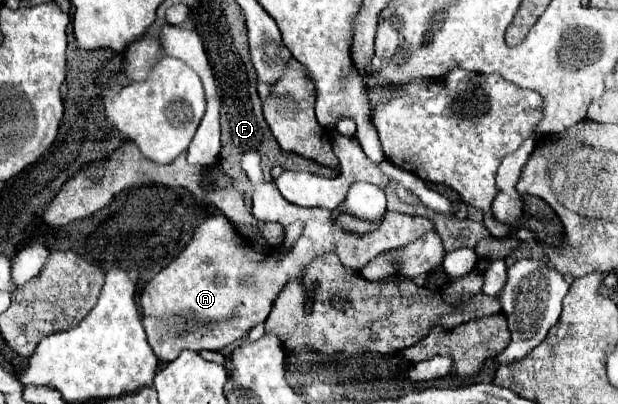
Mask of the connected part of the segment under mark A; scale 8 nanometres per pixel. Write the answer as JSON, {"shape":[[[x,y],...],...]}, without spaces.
{"shape":[[[281,198],[281,214],[283,214],[283,224],[289,226],[293,222],[303,222],[303,232],[301,232],[301,242],[295,242],[287,252],[283,252],[283,248],[261,248],[261,250],[233,250],[233,248],[225,248],[223,242],[223,228],[215,228],[211,232],[205,232],[205,244],[203,244],[203,236],[201,236],[201,250],[199,250],[199,242],[197,242],[197,250],[191,252],[191,242],[185,246],[185,250],[167,266],[163,268],[159,274],[155,274],[155,278],[151,282],[147,282],[147,286],[141,292],[141,310],[143,310],[143,326],[147,328],[147,340],[153,348],[153,352],[157,354],[157,358],[161,362],[169,362],[175,360],[179,356],[181,350],[189,348],[193,352],[201,352],[201,350],[221,350],[223,346],[239,340],[241,336],[245,336],[253,326],[257,326],[259,322],[265,322],[265,318],[271,312],[271,306],[275,302],[275,298],[279,296],[279,292],[285,288],[285,284],[297,276],[301,276],[305,272],[305,268],[313,262],[313,258],[325,254],[325,252],[333,252],[339,256],[341,264],[353,270],[361,270],[369,260],[373,260],[377,254],[387,252],[391,248],[401,248],[407,246],[409,242],[415,242],[417,238],[423,236],[423,232],[433,230],[433,222],[429,218],[423,216],[411,216],[411,214],[401,214],[401,212],[387,212],[385,218],[381,220],[381,226],[375,232],[369,234],[353,234],[347,230],[341,230],[339,226],[335,226],[335,214],[337,210],[325,210],[325,208],[301,208],[301,206],[293,206],[291,202]]]}

